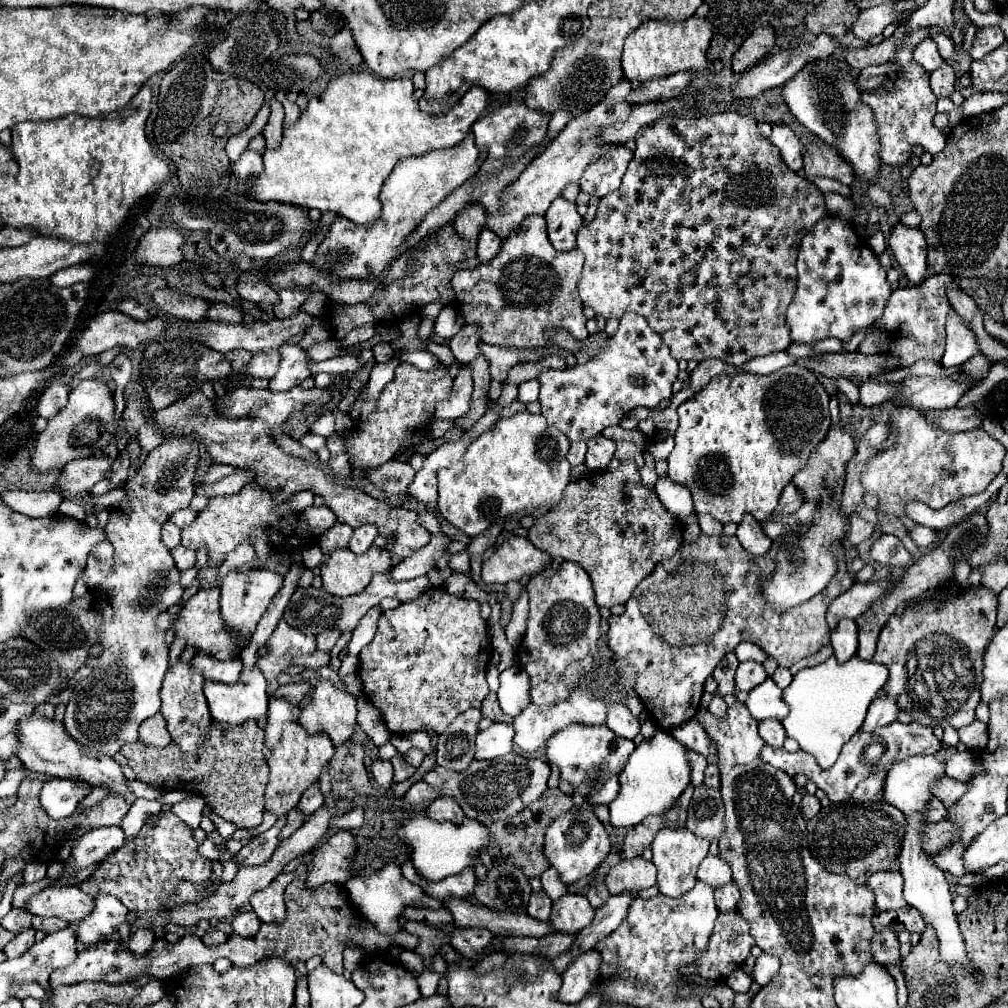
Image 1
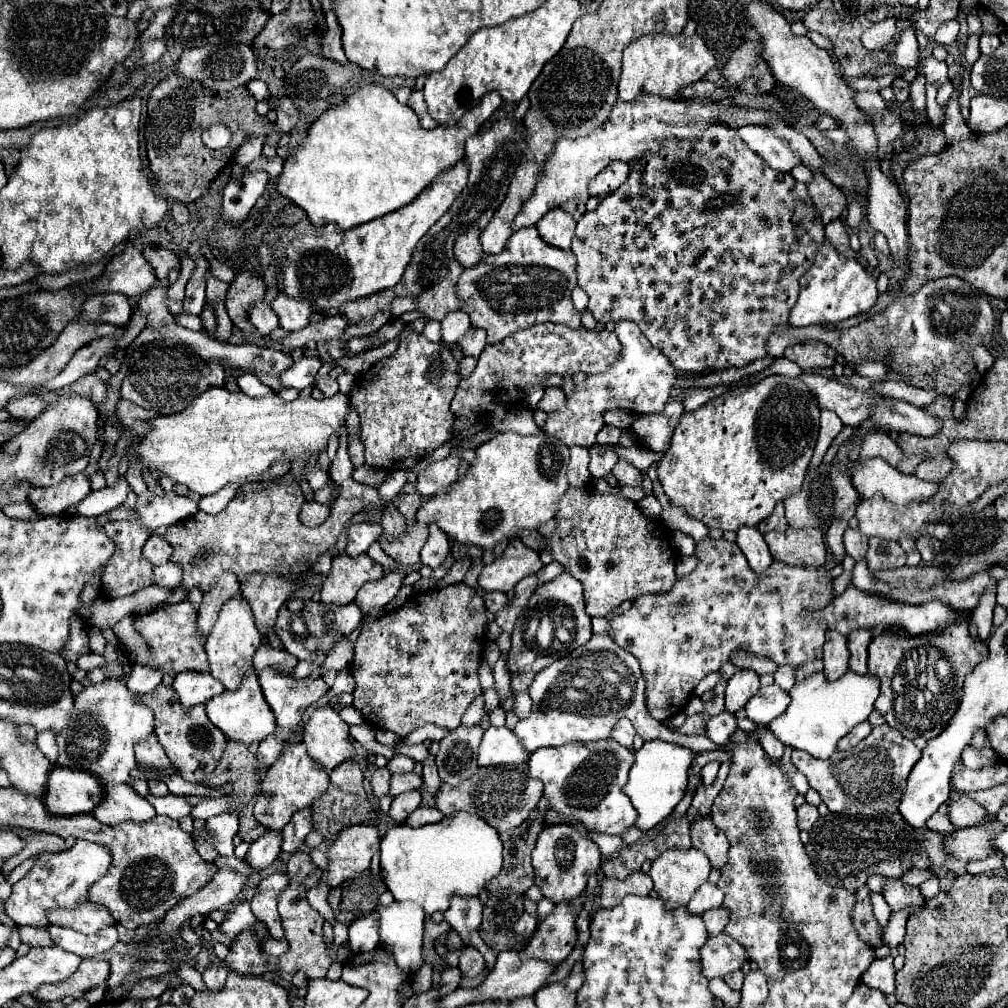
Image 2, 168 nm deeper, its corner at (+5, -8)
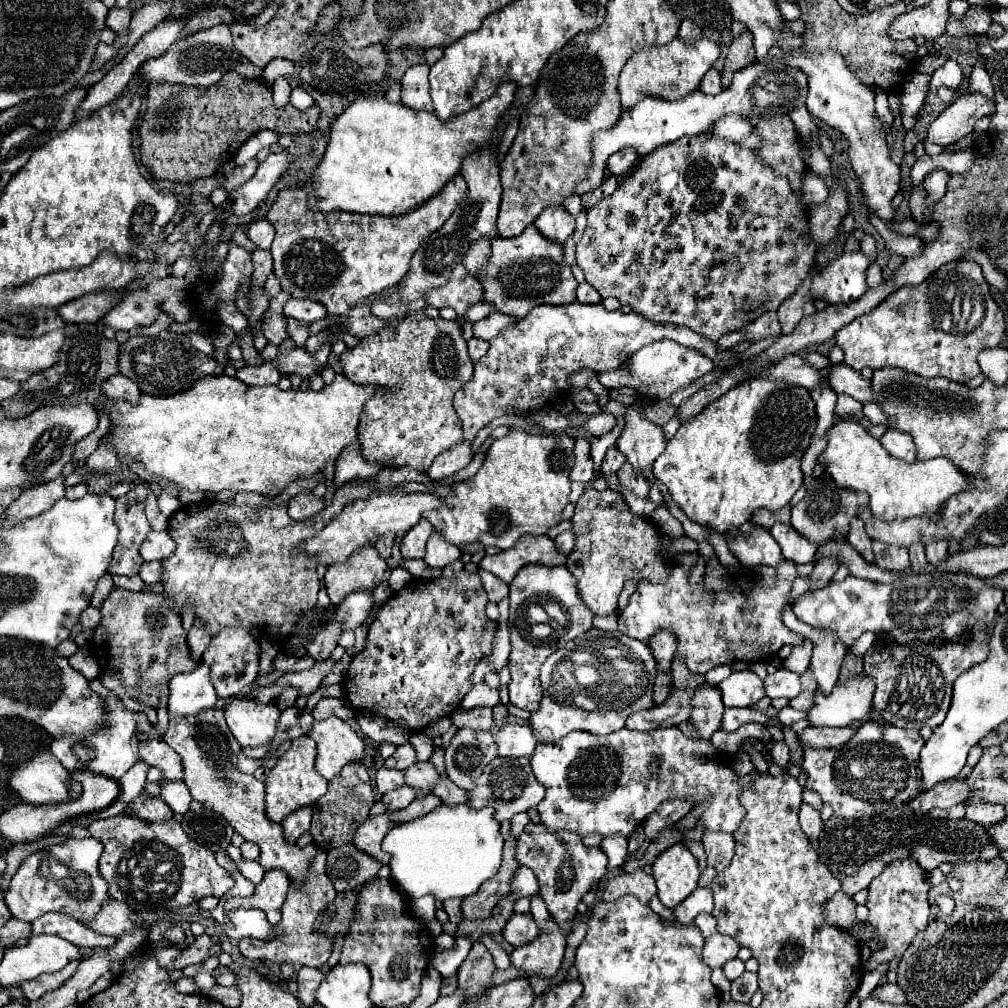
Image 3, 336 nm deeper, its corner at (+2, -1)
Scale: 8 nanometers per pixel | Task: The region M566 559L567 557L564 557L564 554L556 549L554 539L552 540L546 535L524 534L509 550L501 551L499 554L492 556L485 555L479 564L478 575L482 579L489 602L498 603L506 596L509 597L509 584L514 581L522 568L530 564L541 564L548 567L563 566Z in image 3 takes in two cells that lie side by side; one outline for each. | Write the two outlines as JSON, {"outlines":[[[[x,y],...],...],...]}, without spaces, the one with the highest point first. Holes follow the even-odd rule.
{"outlines":[[[[524,534],[509,550],[492,556],[485,555],[479,567],[500,578],[505,584],[510,584],[518,572],[530,564],[563,566],[566,559],[567,557],[556,549],[554,539],[546,535]]],[[[482,569],[478,571],[478,575],[482,579],[489,602],[498,603],[506,596],[509,597],[509,584],[505,584],[500,578]]]]}

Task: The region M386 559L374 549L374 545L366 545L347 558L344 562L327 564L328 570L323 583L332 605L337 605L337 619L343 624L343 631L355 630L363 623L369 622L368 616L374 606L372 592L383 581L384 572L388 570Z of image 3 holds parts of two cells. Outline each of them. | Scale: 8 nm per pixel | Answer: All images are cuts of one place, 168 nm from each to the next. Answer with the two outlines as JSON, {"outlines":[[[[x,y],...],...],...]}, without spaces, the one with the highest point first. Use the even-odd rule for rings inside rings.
{"outlines":[[[[366,545],[344,562],[327,564],[322,585],[326,587],[332,605],[340,605],[346,595],[358,589],[377,588],[388,570],[385,560],[374,545]]],[[[358,589],[346,595],[337,605],[337,619],[343,624],[343,631],[355,630],[363,623],[369,622],[368,616],[374,606],[373,590]]]]}

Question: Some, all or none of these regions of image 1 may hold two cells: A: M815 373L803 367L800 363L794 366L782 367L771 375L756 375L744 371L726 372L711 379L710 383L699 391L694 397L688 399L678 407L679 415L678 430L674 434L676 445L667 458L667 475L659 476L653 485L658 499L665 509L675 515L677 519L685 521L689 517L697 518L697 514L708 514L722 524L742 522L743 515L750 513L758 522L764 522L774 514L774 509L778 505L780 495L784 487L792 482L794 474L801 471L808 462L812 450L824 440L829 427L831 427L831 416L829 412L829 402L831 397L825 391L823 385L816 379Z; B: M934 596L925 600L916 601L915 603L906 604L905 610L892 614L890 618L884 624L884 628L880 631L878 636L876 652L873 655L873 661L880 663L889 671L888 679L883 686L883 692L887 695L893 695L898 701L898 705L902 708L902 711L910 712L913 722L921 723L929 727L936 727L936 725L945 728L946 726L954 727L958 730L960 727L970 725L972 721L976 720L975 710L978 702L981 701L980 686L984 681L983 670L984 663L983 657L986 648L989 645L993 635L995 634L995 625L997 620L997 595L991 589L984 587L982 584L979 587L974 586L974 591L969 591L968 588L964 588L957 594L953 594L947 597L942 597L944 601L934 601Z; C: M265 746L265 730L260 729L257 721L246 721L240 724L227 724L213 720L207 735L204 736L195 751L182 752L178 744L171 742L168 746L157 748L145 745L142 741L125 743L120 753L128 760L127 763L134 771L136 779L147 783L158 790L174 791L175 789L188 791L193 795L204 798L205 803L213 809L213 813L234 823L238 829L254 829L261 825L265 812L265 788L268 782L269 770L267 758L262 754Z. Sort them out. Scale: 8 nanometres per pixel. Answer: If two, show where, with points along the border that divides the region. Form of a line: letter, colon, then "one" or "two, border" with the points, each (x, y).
A: two, border (666, 476), (676, 483), (683, 485), (689, 491), (692, 508), (696, 514)
B: one
C: one

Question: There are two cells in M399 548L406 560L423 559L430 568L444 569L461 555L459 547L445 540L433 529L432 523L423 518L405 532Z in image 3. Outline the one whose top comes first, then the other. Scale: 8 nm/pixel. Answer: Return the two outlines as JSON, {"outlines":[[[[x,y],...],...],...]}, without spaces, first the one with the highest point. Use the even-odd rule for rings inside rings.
{"outlines":[[[[420,519],[413,528],[405,532],[402,537],[400,550],[406,560],[423,559],[426,543],[433,531],[432,523],[427,519]]],[[[433,529],[428,543],[426,543],[425,556],[423,558],[430,568],[442,568],[449,566],[451,562],[460,559],[459,547],[445,540],[444,536]]]]}

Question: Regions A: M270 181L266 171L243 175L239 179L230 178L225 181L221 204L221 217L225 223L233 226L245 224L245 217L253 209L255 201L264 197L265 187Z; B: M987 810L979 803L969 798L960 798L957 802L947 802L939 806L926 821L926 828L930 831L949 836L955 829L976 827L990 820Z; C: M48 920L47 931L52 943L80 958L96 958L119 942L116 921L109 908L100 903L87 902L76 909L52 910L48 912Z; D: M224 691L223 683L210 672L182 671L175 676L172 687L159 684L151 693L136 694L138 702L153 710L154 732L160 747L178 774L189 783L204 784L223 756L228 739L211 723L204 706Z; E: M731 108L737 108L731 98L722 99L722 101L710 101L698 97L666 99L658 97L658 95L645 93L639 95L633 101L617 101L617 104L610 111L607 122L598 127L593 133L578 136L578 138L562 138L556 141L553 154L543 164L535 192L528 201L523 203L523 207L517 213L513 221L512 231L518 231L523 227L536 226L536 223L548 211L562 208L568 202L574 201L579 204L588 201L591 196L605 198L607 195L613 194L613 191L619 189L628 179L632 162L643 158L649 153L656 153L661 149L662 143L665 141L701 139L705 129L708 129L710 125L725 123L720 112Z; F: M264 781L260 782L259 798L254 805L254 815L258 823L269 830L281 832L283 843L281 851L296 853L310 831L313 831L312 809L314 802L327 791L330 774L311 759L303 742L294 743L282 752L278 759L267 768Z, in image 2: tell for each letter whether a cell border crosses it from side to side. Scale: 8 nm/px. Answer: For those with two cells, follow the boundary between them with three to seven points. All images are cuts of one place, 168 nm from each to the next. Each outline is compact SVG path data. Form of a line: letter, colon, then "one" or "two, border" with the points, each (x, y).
A: one
B: two, border (947, 803), (948, 816), (955, 828)
C: two, border (114, 924), (101, 929), (95, 934), (85, 934), (57, 924), (50, 925)
D: two, border (172, 687), (177, 695), (177, 702), (184, 709), (200, 704), (203, 706)
E: two, border (629, 164), (626, 161), (613, 160), (605, 166), (587, 185), (588, 192), (591, 195)
F: two, border (309, 808), (305, 806), (298, 810), (282, 827), (281, 831)

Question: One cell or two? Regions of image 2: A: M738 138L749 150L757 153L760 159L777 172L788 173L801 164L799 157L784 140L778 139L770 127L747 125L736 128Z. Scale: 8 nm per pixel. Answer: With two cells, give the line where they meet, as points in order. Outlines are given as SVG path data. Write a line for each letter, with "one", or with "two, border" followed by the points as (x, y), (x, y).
A: one

